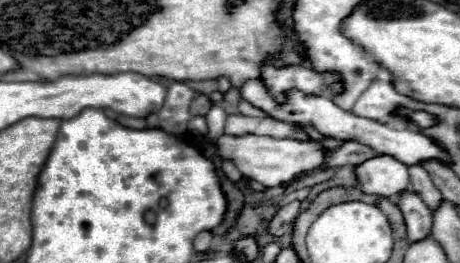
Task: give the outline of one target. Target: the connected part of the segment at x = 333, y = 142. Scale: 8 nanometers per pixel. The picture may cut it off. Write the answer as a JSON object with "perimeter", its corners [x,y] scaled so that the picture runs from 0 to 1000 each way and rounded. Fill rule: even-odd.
{"perimeter":[[[480,513],[476,536],[467,544],[472,589],[480,605],[502,612],[533,681],[563,688],[576,711],[602,711],[615,696],[628,696],[641,681],[650,658],[676,658],[698,635],[702,589],[711,567],[737,559],[746,536],[733,529],[702,529],[702,536],[667,536],[650,544],[641,529],[589,529],[589,521],[567,521],[567,513],[528,513],[528,521],[507,521],[507,513]]]}

